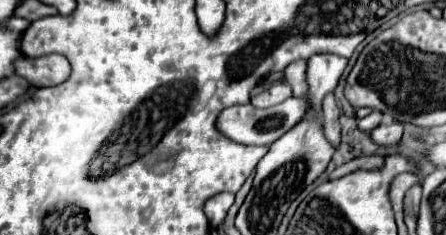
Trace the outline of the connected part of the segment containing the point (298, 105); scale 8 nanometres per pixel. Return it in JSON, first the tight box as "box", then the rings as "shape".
{"box":[217,98,307,146],"shape":[[[287,98],[285,102],[273,106],[273,108],[253,108],[251,104],[241,104],[241,106],[229,106],[225,108],[219,116],[217,116],[217,130],[227,136],[233,142],[239,144],[253,144],[253,146],[271,146],[277,138],[281,138],[291,126],[295,126],[299,122],[299,118],[305,118],[303,110],[307,110],[305,106],[305,98]]]}

